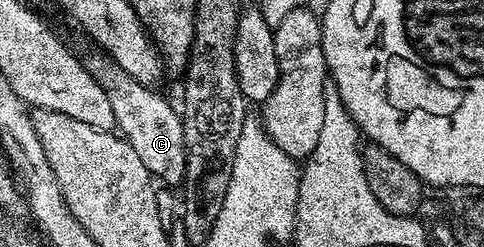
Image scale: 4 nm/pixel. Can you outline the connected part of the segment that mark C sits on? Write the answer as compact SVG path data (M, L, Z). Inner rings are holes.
M97 53L87 60L87 70L108 97L108 105L112 105L112 117L115 128L123 139L136 149L140 161L144 161L144 169L148 169L155 180L163 179L166 183L181 184L185 180L185 137L182 128L182 116L179 108L169 103L164 96L153 88L137 83L120 65L105 53Z

